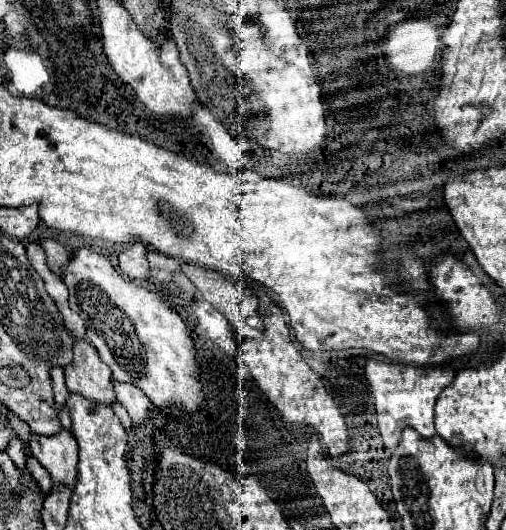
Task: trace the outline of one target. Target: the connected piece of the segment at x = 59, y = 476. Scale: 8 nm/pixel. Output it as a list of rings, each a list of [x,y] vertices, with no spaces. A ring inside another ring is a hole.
[[[62,428],[56,436],[40,436],[32,432],[28,444],[38,462],[50,472],[54,484],[68,484],[70,488],[76,482],[76,464],[78,464],[78,444],[72,434]]]

